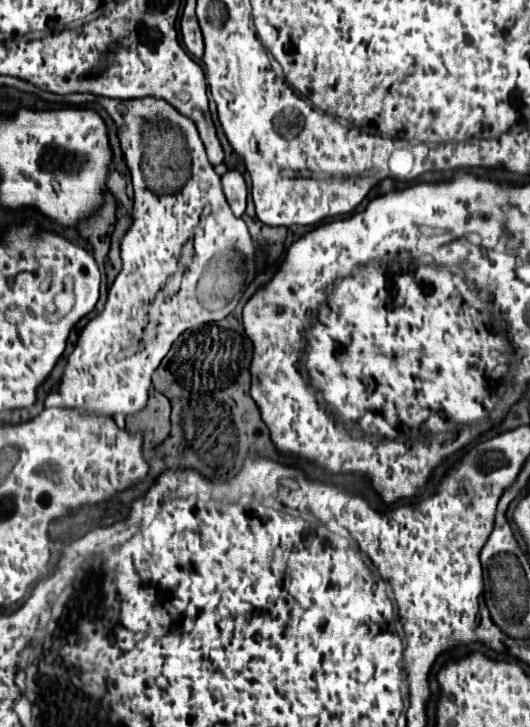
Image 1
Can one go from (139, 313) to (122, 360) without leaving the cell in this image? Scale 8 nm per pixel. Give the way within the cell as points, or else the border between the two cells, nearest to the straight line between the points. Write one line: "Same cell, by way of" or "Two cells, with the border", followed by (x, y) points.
Same cell, by way of (123, 353)

